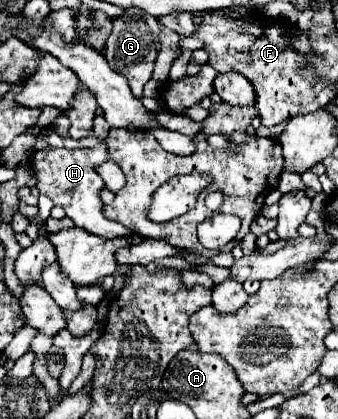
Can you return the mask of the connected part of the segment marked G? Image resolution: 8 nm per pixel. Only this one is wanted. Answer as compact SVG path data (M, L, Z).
M118 17L112 21L112 33L106 41L104 55L110 63L110 67L128 79L130 89L138 99L142 97L142 89L144 89L146 81L152 77L158 43L160 43L160 21L156 17L150 17L150 21L126 19L126 17Z

